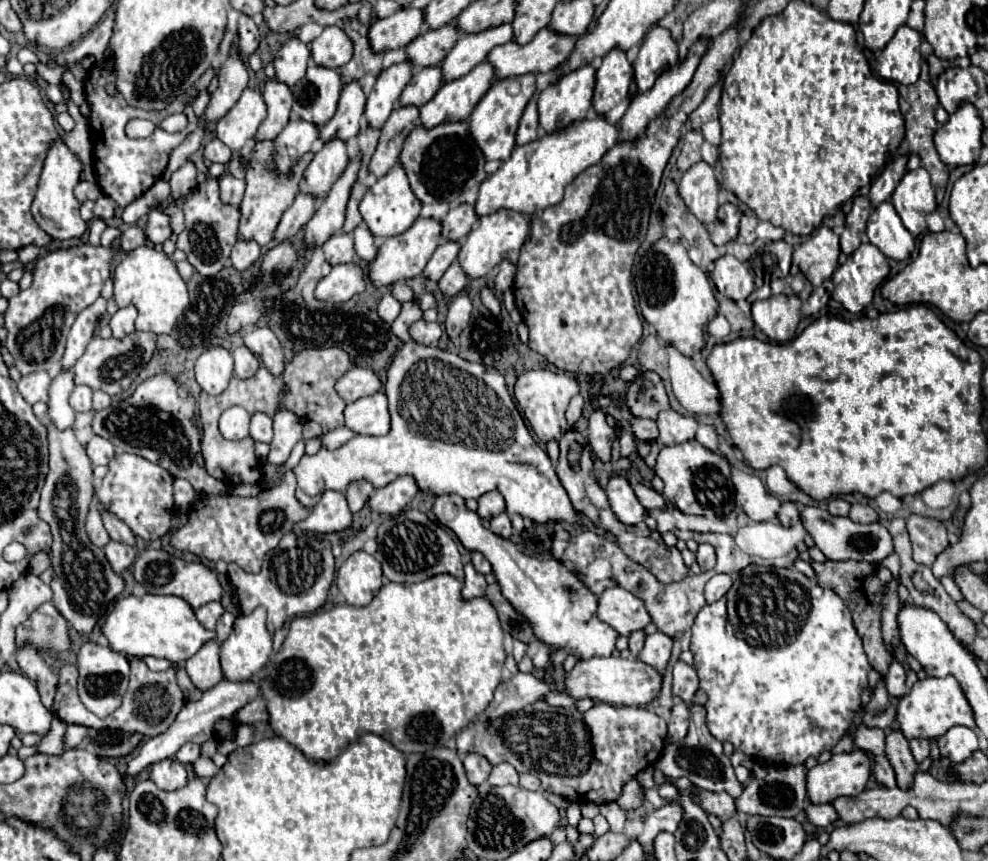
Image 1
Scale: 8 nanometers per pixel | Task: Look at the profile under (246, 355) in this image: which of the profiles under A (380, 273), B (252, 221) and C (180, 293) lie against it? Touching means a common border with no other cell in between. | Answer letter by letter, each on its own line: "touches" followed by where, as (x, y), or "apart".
A: apart
B: apart
C: apart

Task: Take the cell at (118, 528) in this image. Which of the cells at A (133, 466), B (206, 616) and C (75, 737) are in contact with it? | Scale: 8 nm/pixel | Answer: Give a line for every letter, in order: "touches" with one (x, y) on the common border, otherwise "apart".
A: touches (119, 519)
B: apart
C: apart

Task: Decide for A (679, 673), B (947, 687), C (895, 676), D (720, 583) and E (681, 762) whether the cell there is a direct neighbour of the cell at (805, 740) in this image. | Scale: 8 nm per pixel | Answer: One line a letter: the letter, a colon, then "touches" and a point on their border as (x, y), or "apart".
A: touches (696, 676)
B: apart
C: apart
D: touches (718, 600)
E: touches (708, 728)

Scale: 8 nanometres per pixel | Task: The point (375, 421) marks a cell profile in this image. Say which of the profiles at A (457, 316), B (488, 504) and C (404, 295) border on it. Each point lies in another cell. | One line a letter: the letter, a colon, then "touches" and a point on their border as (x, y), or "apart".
A: apart
B: apart
C: apart

